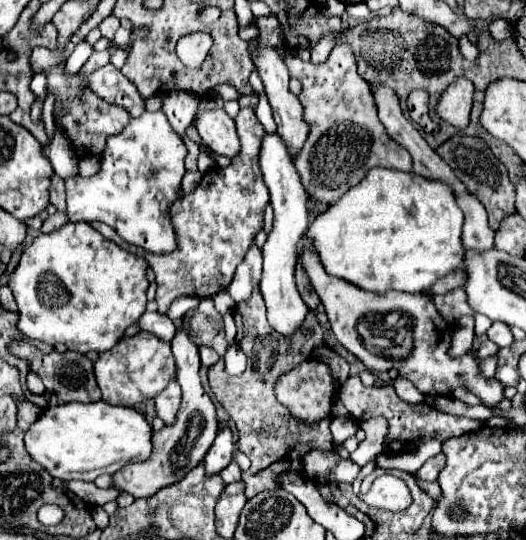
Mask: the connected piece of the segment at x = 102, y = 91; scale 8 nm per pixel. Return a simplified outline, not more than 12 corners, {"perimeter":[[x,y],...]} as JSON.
{"perimeter":[[111,63],[87,75],[101,99],[139,117],[145,111],[135,85]]}

